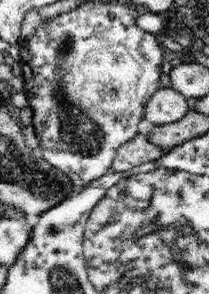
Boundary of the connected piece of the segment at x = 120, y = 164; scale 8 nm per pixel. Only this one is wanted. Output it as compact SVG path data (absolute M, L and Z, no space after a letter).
M138 133L126 144L117 149L117 154L111 166L111 173L118 173L119 176L126 175L130 169L157 162L167 151L163 151L159 145L151 143L147 135Z

